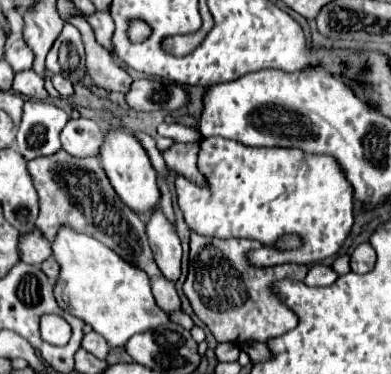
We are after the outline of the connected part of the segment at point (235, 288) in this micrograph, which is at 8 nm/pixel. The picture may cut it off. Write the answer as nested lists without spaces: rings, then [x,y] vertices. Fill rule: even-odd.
[[[192,233],[192,237],[190,237],[190,271],[184,281],[184,295],[188,297],[194,313],[210,329],[210,333],[216,337],[218,343],[246,343],[246,341],[266,343],[270,337],[284,335],[298,325],[298,317],[286,305],[282,305],[282,301],[276,299],[270,289],[272,289],[274,281],[284,279],[284,277],[302,281],[308,273],[308,267],[298,265],[298,263],[284,263],[284,265],[276,265],[276,267],[256,269],[246,261],[246,251],[254,249],[256,245],[258,243],[254,243],[250,239],[222,241],[222,239],[204,239],[196,233]]]

